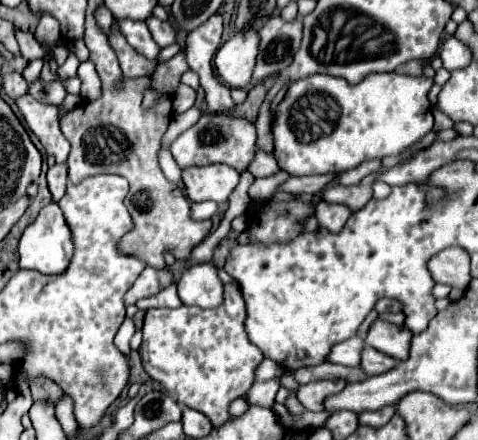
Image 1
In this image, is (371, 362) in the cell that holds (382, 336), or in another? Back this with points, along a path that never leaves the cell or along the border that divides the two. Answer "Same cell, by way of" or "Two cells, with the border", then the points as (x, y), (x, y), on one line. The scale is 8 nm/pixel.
Two cells, with the border (365, 344), (390, 357), (394, 357), (394, 359), (399, 359), (401, 362)

